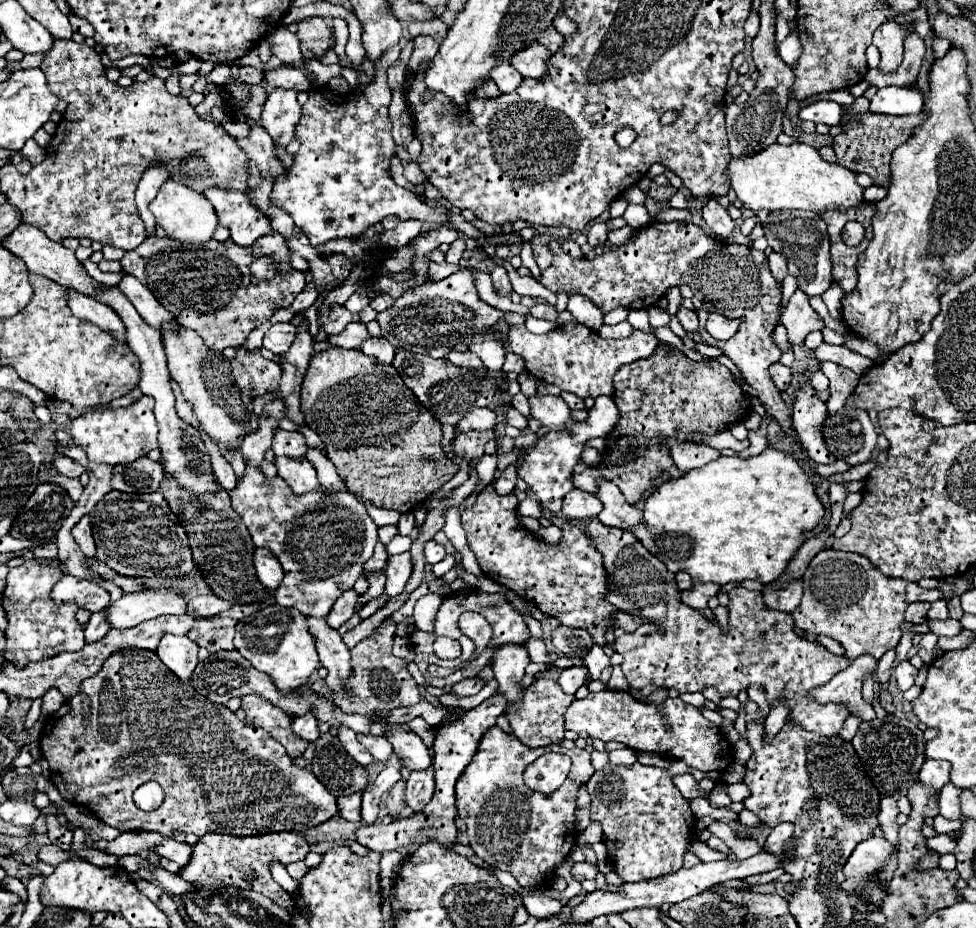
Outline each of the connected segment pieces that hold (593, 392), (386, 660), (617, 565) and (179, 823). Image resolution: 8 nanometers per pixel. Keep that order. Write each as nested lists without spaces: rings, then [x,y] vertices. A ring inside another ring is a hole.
[[[567,322],[541,336],[529,332],[523,324],[511,326],[505,342],[511,352],[519,354],[525,360],[525,368],[529,374],[533,374],[541,382],[555,384],[561,390],[573,392],[579,398],[597,398],[601,394],[613,396],[615,370],[623,364],[651,356],[651,352],[655,352],[657,348],[657,338],[653,334],[633,330],[633,334],[623,340],[605,340],[599,336],[599,332],[589,330],[579,322]]]
[[[385,622],[383,626],[377,628],[377,632],[365,640],[361,640],[353,650],[351,650],[351,666],[353,666],[353,678],[351,678],[351,696],[333,696],[333,700],[337,704],[341,704],[343,710],[349,713],[363,714],[372,717],[377,712],[389,711],[391,708],[401,706],[415,706],[421,700],[421,692],[415,684],[415,680],[411,678],[411,674],[407,672],[407,660],[401,660],[397,656],[393,656],[391,646],[393,646],[393,636],[395,636],[395,624]]]
[[[591,520],[587,534],[597,552],[601,552],[607,570],[605,600],[621,612],[651,620],[639,624],[635,632],[615,628],[615,652],[623,654],[621,668],[631,688],[645,688],[647,684],[675,688],[679,692],[703,692],[715,688],[721,696],[737,696],[743,688],[761,684],[769,706],[781,702],[789,710],[787,724],[801,724],[805,730],[827,738],[841,732],[843,722],[851,714],[847,706],[833,702],[819,704],[811,698],[811,692],[829,682],[837,672],[845,670],[849,660],[833,656],[819,642],[809,642],[797,636],[789,612],[767,608],[761,592],[739,586],[727,604],[729,628],[723,632],[717,620],[707,620],[699,610],[683,604],[679,600],[679,590],[665,594],[657,590],[677,588],[673,580],[675,576],[669,572],[663,576],[657,566],[659,562],[643,550],[643,544],[639,544],[629,530],[611,528],[599,520]]]
[[[125,648],[125,650],[119,650],[119,652],[113,652],[113,654],[111,654],[111,656],[109,656],[109,658],[107,658],[107,660],[105,660],[105,662],[103,662],[103,666],[101,666],[101,670],[99,670],[99,672],[97,672],[97,674],[95,674],[95,676],[91,676],[91,678],[85,678],[85,680],[83,680],[83,682],[81,682],[81,688],[79,688],[79,692],[77,692],[77,694],[75,694],[75,696],[73,696],[73,698],[71,698],[71,700],[69,700],[69,702],[65,702],[65,704],[63,704],[63,706],[61,706],[61,708],[59,708],[59,710],[57,710],[57,712],[55,712],[55,714],[51,714],[51,716],[47,716],[47,720],[45,720],[45,726],[43,726],[43,732],[41,732],[41,742],[39,742],[39,746],[41,746],[41,754],[43,754],[43,758],[45,758],[45,760],[47,760],[47,762],[49,762],[49,768],[51,768],[51,780],[53,780],[53,784],[55,784],[55,786],[57,786],[57,790],[59,790],[59,792],[61,792],[61,796],[63,796],[63,798],[65,798],[65,800],[67,800],[67,802],[71,802],[71,804],[77,804],[77,806],[85,806],[85,808],[89,808],[89,812],[91,812],[91,814],[93,814],[93,816],[97,816],[97,818],[99,818],[99,820],[103,820],[103,822],[105,822],[105,824],[109,824],[109,826],[113,826],[113,828],[117,828],[117,830],[121,830],[121,832],[141,832],[141,830],[147,830],[147,832],[151,832],[151,830],[153,830],[153,832],[161,832],[161,834],[165,834],[165,836],[171,836],[171,834],[173,834],[173,832],[175,832],[175,830],[179,830],[179,832],[185,832],[185,834],[197,834],[197,836],[203,836],[203,834],[207,834],[207,832],[219,832],[219,834],[233,834],[233,836],[255,836],[255,834],[267,834],[267,832],[281,832],[281,830],[287,830],[287,832],[299,832],[299,834],[301,834],[301,832],[305,832],[305,830],[309,830],[309,828],[313,828],[313,826],[317,826],[317,824],[323,824],[323,822],[327,822],[327,820],[331,820],[331,818],[333,818],[333,816],[337,816],[337,814],[339,814],[339,808],[337,808],[337,800],[335,800],[335,796],[333,796],[333,794],[331,794],[331,792],[329,792],[329,790],[327,790],[327,788],[325,788],[325,786],[323,786],[323,784],[321,784],[321,782],[319,782],[319,780],[317,780],[317,778],[315,778],[315,776],[313,776],[313,772],[311,772],[311,770],[307,770],[307,768],[297,768],[297,766],[295,766],[295,764],[293,764],[293,762],[291,762],[291,758],[289,758],[289,756],[287,756],[287,752],[285,752],[285,748],[283,748],[283,746],[281,746],[281,744],[279,744],[279,742],[277,742],[277,740],[273,740],[273,738],[271,738],[271,736],[269,736],[269,734],[267,734],[267,732],[263,732],[263,730],[261,730],[261,728],[255,728],[255,726],[251,726],[251,724],[245,724],[245,722],[243,722],[243,720],[237,720],[237,716],[235,716],[235,714],[233,714],[233,712],[231,712],[231,710],[227,710],[227,708],[225,708],[225,706],[219,706],[219,704],[213,704],[213,702],[211,702],[211,700],[207,700],[207,698],[205,698],[205,696],[199,696],[199,692],[195,692],[195,688],[193,688],[193,686],[191,686],[191,684],[189,684],[189,682],[187,682],[187,684],[183,684],[183,682],[181,682],[181,680],[179,680],[179,678],[177,678],[177,676],[175,676],[175,674],[173,674],[173,672],[171,672],[171,670],[169,670],[169,668],[167,668],[167,666],[165,666],[165,664],[163,664],[163,662],[161,662],[161,660],[159,660],[159,656],[157,656],[157,654],[155,654],[155,652],[149,652],[149,650],[135,650],[135,648]],[[79,692],[81,692],[81,694],[87,694],[87,696],[89,696],[89,698],[91,698],[91,720],[89,720],[89,724],[87,724],[87,726],[83,726],[83,722],[81,722],[81,696],[79,696]],[[147,780],[155,780],[155,782],[159,782],[159,784],[161,784],[161,788],[163,788],[163,792],[165,792],[165,800],[163,800],[163,804],[161,804],[161,806],[159,806],[159,808],[157,808],[157,810],[151,810],[151,812],[145,812],[145,810],[141,810],[141,808],[137,808],[137,806],[135,806],[135,802],[133,802],[133,798],[131,798],[131,796],[133,796],[133,792],[135,792],[135,788],[137,788],[137,786],[141,786],[141,782],[147,782]]]

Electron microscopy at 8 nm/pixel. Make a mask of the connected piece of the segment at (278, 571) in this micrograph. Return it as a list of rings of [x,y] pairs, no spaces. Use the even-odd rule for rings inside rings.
[[[257,548],[253,556],[253,564],[257,570],[257,578],[265,586],[265,590],[275,592],[275,588],[283,580],[283,568],[279,560],[275,560],[275,556],[271,556],[271,552],[267,552],[265,548]]]

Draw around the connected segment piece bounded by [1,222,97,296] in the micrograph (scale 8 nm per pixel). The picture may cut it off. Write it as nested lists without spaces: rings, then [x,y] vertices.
[[[21,222],[19,228],[15,228],[9,236],[3,238],[1,246],[5,246],[7,250],[11,250],[15,256],[23,258],[27,268],[29,268],[29,274],[43,274],[63,286],[69,286],[69,288],[75,288],[77,292],[81,294],[87,294],[91,296],[91,288],[95,288],[95,280],[85,272],[83,264],[75,258],[75,252],[73,250],[67,250],[61,242],[55,242],[55,240],[49,240],[39,228],[31,226],[31,224],[25,224]]]

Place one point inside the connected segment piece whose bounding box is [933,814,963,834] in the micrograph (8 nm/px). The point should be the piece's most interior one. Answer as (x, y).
(943, 826)

